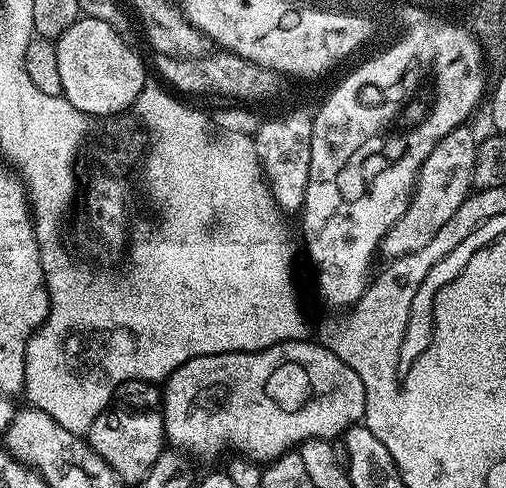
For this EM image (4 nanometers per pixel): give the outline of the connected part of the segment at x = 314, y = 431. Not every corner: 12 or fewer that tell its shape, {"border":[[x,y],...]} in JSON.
{"border":[[313,340],[187,360],[165,437],[268,464],[364,419]]}

